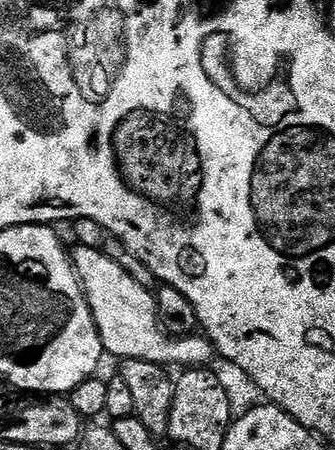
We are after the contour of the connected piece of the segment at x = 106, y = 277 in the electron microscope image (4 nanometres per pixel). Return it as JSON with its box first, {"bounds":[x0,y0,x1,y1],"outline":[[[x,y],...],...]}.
{"bounds":[71,246,215,369],"outline":[[[74,246],[71,251],[73,268],[77,270],[77,280],[81,283],[81,292],[85,295],[85,301],[93,314],[94,325],[98,334],[101,335],[101,345],[106,352],[114,355],[117,361],[122,359],[138,359],[139,361],[151,361],[158,363],[166,369],[205,369],[215,359],[212,343],[205,338],[204,334],[193,333],[188,337],[169,335],[163,330],[157,317],[157,300],[154,292],[148,287],[138,285],[111,257],[105,255],[104,250],[96,247]]]}

